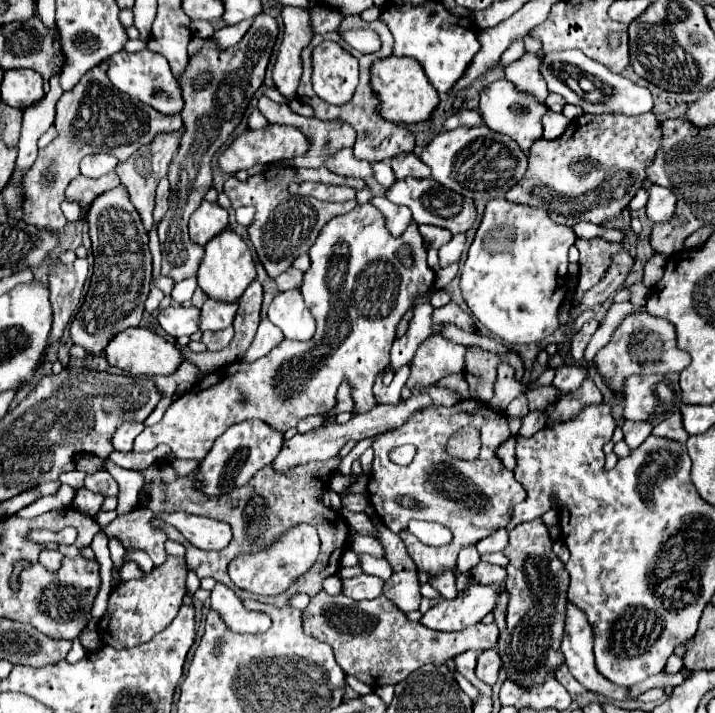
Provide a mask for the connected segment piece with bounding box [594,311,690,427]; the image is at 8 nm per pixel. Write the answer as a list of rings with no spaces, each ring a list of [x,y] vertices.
[[[640,311],[640,313],[634,313],[634,315],[628,315],[620,327],[614,331],[610,343],[598,351],[594,363],[596,363],[596,369],[602,373],[602,377],[606,379],[606,385],[608,389],[614,393],[614,407],[612,407],[612,415],[618,423],[618,427],[622,425],[622,403],[618,401],[618,387],[622,385],[622,381],[630,375],[650,375],[650,373],[660,373],[660,375],[666,375],[666,373],[680,373],[684,367],[688,367],[690,363],[690,357],[680,351],[676,347],[676,331],[674,331],[674,325],[666,319],[658,319],[658,317],[652,317],[650,313],[646,311]]]

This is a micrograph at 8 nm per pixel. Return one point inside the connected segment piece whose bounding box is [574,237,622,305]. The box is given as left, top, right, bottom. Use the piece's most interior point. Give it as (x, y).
(595, 254)

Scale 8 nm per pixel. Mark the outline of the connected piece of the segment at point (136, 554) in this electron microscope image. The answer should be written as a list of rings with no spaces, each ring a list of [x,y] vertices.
[[[129,549],[126,551],[126,558],[137,563],[145,573],[151,572],[154,568],[153,562],[144,551]]]

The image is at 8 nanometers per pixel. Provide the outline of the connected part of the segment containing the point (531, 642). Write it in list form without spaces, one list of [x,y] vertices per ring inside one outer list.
[[[542,519],[514,527],[504,555],[510,559],[506,579],[506,591],[510,593],[506,617],[508,625],[502,631],[496,649],[504,661],[508,677],[524,687],[530,687],[538,685],[548,671],[554,671],[564,661],[560,641],[566,617],[568,573],[564,563],[552,551],[552,539]]]

